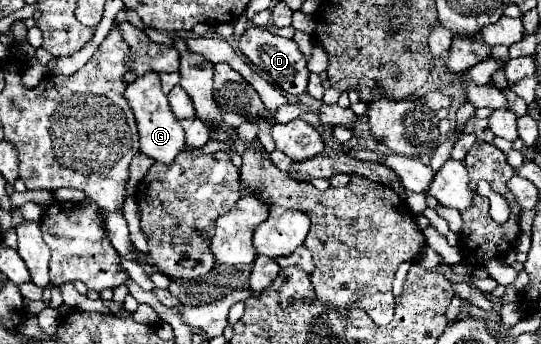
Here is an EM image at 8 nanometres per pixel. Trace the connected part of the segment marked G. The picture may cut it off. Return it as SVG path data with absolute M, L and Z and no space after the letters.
M150 72L150 74L144 74L144 76L136 78L134 82L130 82L126 86L126 100L136 116L138 134L140 134L140 152L156 162L172 164L174 158L186 148L186 134L170 110L168 98L160 90L158 74Z

